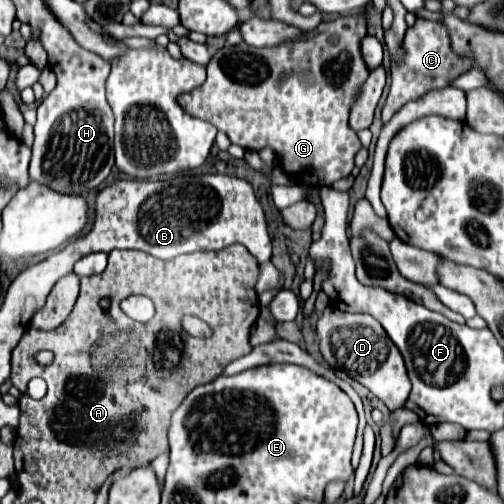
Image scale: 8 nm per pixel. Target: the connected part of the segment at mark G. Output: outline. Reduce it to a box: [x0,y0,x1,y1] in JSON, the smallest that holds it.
[178,12,370,186]

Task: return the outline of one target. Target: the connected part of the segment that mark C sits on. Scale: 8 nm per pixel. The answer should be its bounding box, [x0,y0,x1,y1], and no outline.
[382,18,472,122]

